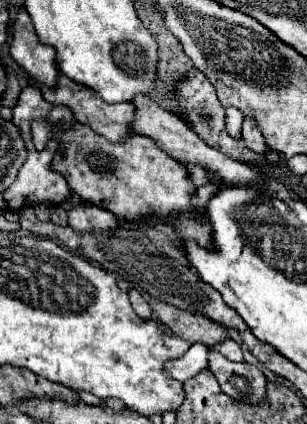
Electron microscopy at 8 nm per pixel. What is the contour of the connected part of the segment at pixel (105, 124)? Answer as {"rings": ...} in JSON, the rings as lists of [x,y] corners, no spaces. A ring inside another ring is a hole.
{"rings":[[[65,74],[59,76],[57,80],[57,88],[41,88],[43,90],[43,98],[49,100],[51,104],[63,104],[63,106],[69,106],[75,114],[75,118],[81,122],[81,124],[87,124],[89,128],[93,128],[97,134],[105,136],[107,140],[129,140],[129,136],[133,136],[133,128],[131,128],[131,122],[133,122],[133,116],[135,116],[135,108],[131,102],[121,102],[121,104],[107,104],[105,100],[101,100],[101,96],[97,96],[97,92],[89,90],[87,86],[81,86],[73,80],[69,80]]]}

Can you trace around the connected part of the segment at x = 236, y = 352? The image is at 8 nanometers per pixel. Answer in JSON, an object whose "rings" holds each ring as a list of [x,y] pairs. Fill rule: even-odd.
{"rings":[[[227,340],[227,342],[223,342],[221,346],[217,346],[215,350],[221,352],[225,358],[229,358],[229,360],[233,360],[233,362],[243,362],[241,346],[239,346],[235,340]]]}

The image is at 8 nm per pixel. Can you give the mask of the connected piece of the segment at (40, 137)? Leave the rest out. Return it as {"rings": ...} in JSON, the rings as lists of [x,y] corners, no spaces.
{"rings":[[[45,122],[33,124],[33,142],[35,142],[37,150],[43,150],[49,138],[51,138],[51,126],[49,124],[45,124]]]}

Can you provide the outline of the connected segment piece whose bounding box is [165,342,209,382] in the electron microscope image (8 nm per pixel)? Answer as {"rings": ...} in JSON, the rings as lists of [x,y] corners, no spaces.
{"rings":[[[195,342],[181,358],[171,360],[165,364],[169,376],[173,376],[179,382],[185,382],[193,376],[197,376],[197,372],[209,368],[209,348],[201,342]]]}

